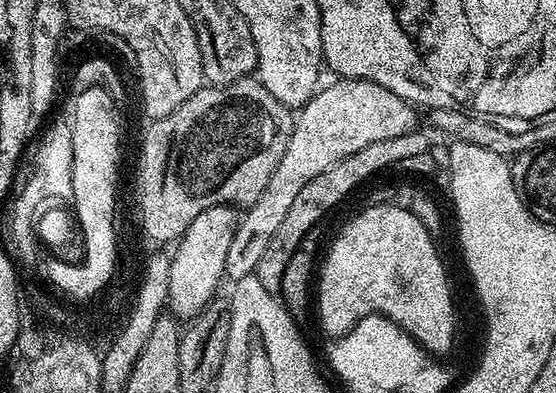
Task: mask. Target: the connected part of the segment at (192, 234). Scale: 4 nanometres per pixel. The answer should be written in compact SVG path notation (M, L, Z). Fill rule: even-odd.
M215 205L186 227L183 237L175 246L170 263L170 283L167 304L171 312L180 319L197 317L217 296L220 280L225 280L226 251L230 251L230 239L238 224L238 213L231 205Z

